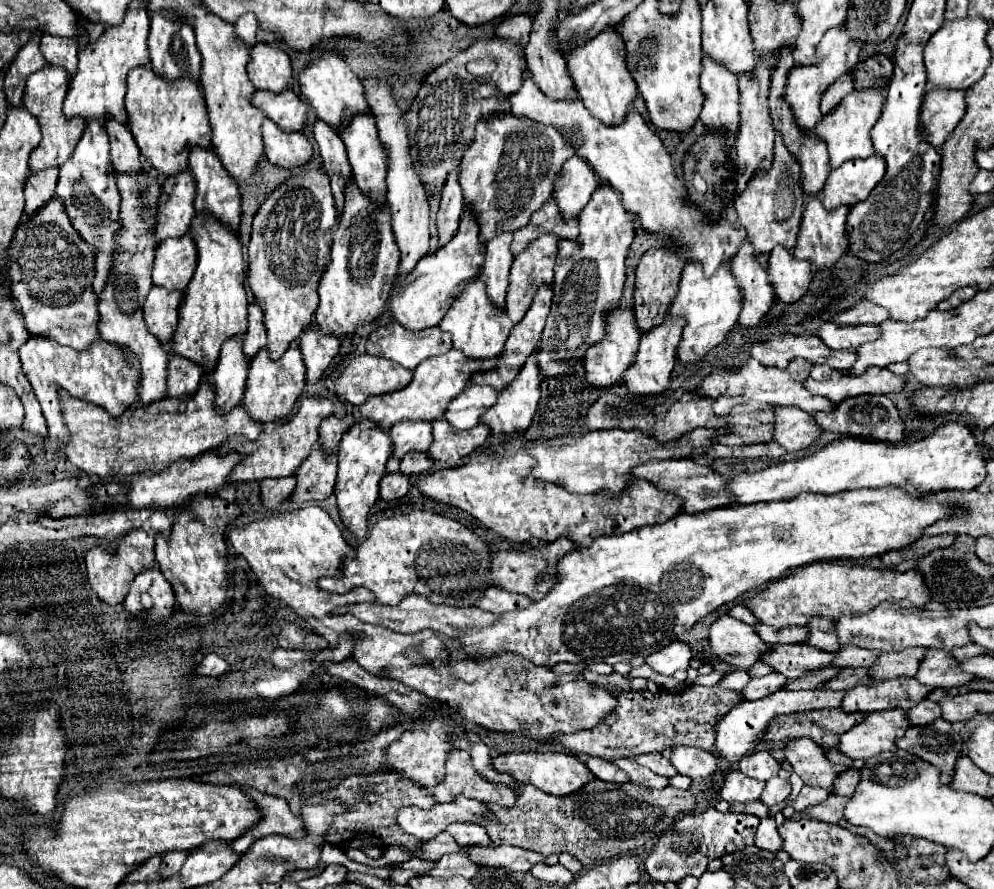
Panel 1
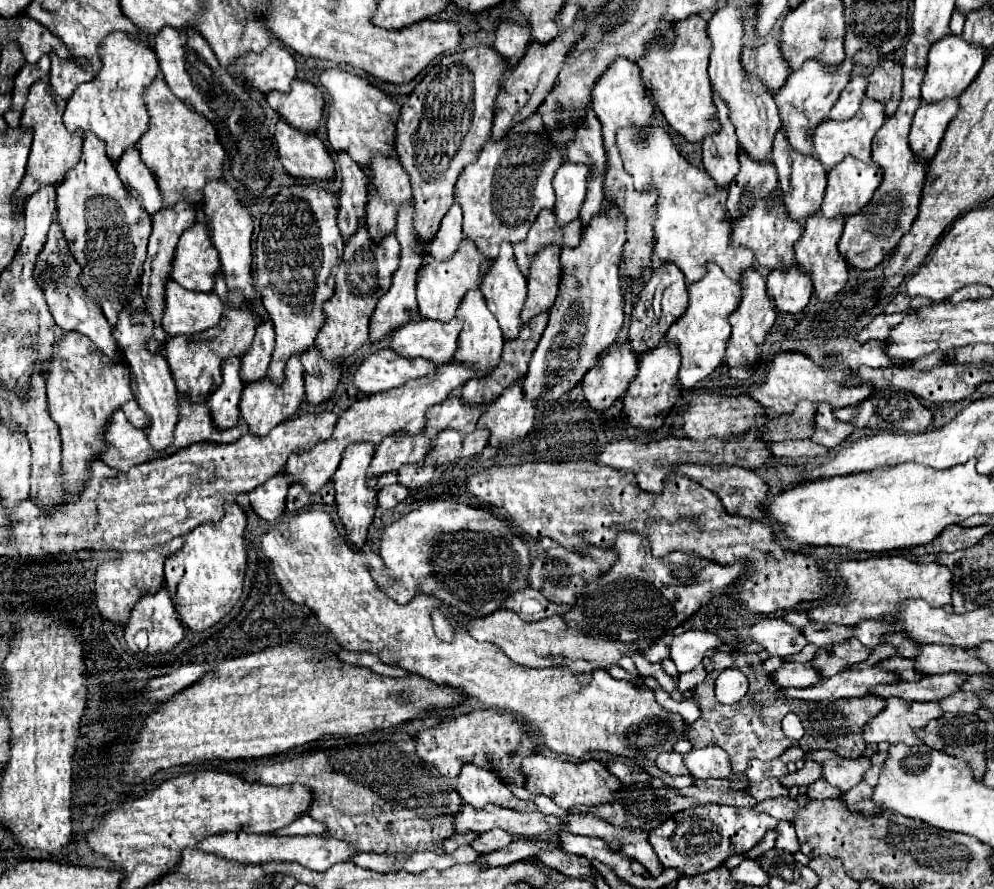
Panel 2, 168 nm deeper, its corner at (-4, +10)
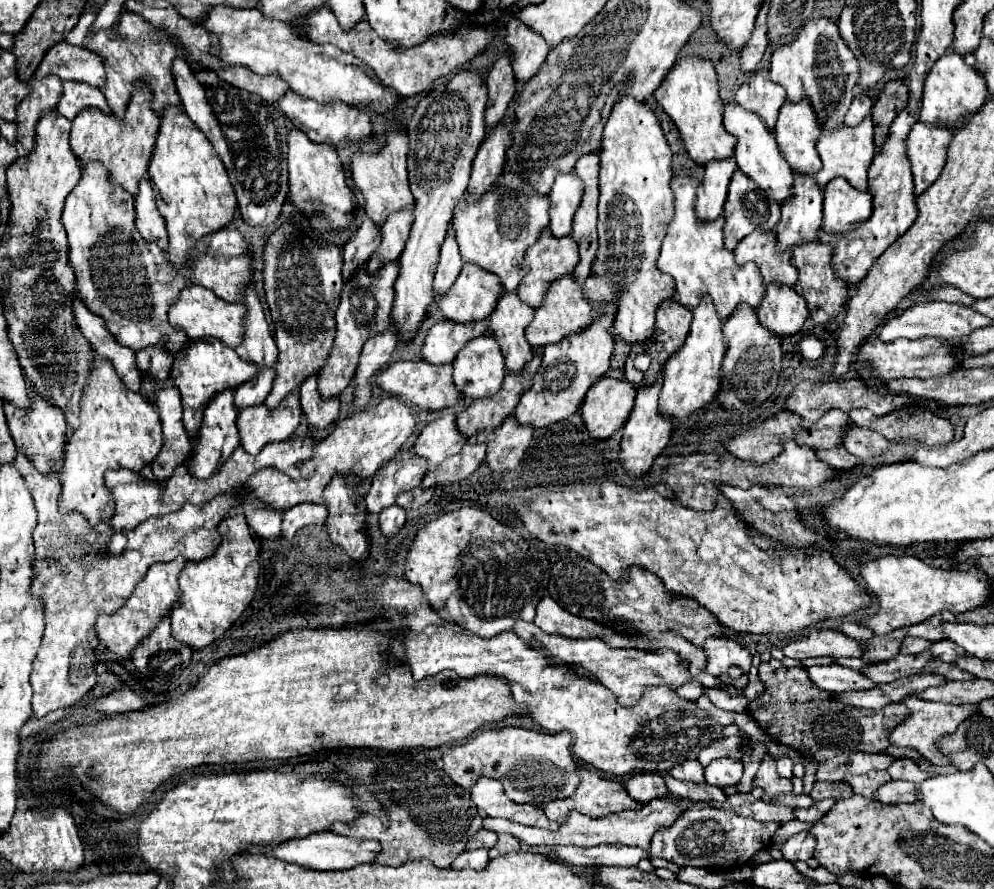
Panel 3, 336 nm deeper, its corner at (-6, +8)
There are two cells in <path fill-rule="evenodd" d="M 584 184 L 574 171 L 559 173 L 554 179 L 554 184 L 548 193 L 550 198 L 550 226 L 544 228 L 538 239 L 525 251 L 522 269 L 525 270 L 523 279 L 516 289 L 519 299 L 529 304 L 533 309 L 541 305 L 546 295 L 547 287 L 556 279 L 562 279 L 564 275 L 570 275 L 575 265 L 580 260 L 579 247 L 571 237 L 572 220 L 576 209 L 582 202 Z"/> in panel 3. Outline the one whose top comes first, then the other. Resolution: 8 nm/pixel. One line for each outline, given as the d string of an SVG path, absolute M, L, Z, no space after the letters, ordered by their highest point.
M574 171L559 173L548 193L552 236L562 238L572 233L572 220L582 202L584 184Z
M549 227L544 228L538 239L525 251L522 269L525 270L523 279L516 289L519 299L529 304L533 309L541 305L546 295L547 287L556 279L562 279L564 275L570 275L575 265L580 260L579 247L571 235L562 238L552 236Z

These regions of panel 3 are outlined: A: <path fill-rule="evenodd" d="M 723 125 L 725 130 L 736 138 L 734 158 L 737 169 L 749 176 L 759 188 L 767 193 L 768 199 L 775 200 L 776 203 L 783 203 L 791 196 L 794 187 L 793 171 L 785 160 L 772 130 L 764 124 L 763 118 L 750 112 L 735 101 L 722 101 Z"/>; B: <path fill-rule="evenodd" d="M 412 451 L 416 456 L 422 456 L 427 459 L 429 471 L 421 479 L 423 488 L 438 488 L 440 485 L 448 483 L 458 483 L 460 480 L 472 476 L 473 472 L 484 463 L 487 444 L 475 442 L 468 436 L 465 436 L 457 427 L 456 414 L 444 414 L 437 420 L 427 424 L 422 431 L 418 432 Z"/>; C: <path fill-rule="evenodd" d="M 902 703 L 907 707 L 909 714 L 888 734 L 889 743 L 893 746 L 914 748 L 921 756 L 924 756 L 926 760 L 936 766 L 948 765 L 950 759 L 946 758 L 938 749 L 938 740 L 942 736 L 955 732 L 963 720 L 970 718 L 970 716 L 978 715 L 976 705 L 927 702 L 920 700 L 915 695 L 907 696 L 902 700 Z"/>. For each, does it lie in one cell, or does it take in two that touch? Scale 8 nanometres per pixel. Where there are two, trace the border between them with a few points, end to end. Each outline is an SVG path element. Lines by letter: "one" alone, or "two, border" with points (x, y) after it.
A: one
B: two, border (470, 440), (457, 453), (448, 456), (439, 465), (429, 469)
C: one

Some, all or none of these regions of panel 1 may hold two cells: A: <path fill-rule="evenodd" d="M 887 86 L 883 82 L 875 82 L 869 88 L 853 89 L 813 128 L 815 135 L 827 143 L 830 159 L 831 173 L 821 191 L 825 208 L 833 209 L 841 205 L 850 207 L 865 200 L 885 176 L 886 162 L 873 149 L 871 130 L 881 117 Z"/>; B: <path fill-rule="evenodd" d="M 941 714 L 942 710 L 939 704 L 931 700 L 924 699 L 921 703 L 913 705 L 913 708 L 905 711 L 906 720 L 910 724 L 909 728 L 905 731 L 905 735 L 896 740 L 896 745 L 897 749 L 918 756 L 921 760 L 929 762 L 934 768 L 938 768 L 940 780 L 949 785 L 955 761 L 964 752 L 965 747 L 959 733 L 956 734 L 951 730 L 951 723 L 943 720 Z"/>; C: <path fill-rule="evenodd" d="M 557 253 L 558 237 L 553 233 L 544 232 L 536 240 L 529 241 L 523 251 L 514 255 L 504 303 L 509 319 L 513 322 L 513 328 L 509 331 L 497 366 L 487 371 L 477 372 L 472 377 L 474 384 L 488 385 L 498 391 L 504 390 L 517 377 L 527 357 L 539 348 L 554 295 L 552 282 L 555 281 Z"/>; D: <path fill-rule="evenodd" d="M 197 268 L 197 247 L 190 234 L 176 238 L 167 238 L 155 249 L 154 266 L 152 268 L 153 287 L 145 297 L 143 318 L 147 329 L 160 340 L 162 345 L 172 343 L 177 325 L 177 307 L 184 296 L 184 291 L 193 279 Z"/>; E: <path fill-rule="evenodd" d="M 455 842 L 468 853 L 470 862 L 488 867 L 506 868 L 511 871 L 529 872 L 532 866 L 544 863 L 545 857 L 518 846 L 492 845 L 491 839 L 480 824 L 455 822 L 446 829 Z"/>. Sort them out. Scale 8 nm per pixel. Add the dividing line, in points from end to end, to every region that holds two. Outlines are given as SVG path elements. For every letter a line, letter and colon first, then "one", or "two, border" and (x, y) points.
A: two, border (874, 153), (867, 157), (848, 159), (836, 168), (831, 169)
B: two, border (940, 717), (922, 725), (910, 725)
C: two, border (551, 285), (543, 283), (533, 293), (526, 311), (513, 325)
D: two, border (154, 285), (163, 285), (168, 289), (181, 289), (183, 291)
E: two, border (491, 845), (471, 844), (462, 847)

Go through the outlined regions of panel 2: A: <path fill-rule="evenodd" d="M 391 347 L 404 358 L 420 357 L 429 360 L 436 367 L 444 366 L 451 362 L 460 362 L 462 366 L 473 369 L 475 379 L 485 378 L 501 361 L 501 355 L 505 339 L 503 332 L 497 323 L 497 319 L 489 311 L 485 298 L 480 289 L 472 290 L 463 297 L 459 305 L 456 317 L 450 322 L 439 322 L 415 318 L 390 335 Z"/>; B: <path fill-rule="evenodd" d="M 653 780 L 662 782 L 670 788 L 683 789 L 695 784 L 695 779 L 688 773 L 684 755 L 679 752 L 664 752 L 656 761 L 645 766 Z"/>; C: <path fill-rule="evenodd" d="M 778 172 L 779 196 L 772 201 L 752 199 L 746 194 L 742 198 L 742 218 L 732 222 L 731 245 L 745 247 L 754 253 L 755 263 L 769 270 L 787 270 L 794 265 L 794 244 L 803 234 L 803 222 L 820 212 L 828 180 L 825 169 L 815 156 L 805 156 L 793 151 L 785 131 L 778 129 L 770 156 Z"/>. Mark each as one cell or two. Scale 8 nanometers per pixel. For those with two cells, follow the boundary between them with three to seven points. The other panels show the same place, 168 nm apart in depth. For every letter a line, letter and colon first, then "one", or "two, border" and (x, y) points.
A: two, border (456, 317), (461, 320), (462, 327), (457, 337), (456, 349), (452, 354), (453, 359)
B: two, border (651, 763), (672, 774), (687, 773)
C: two, border (779, 195), (785, 213), (791, 219), (802, 223)

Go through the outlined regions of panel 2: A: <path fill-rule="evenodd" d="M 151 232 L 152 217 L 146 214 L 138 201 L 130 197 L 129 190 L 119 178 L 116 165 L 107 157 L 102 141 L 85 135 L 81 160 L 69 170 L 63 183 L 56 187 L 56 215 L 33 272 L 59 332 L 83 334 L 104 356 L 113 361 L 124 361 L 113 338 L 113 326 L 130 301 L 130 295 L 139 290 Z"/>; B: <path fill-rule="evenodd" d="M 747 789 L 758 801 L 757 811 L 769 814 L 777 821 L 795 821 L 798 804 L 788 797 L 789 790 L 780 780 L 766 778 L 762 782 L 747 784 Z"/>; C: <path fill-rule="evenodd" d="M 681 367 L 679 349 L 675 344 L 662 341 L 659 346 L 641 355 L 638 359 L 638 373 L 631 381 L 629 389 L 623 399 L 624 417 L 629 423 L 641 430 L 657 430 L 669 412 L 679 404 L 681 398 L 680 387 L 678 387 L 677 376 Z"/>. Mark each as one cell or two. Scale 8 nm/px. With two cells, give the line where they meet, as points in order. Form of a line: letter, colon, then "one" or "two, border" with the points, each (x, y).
A: two, border (54, 221), (59, 225), (68, 252), (79, 267), (81, 288), (112, 326)
B: two, border (787, 796), (769, 798), (758, 803)
C: one

